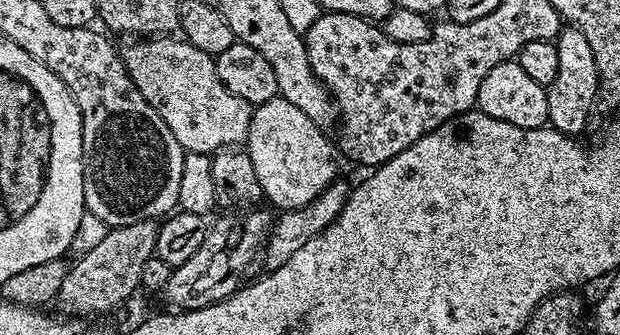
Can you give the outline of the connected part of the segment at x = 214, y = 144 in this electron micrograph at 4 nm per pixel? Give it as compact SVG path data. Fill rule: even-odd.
M140 38L137 44L123 49L127 77L138 94L170 126L185 153L215 154L243 145L250 130L253 105L226 90L222 78L218 78L214 57L183 38L172 39L176 38Z

